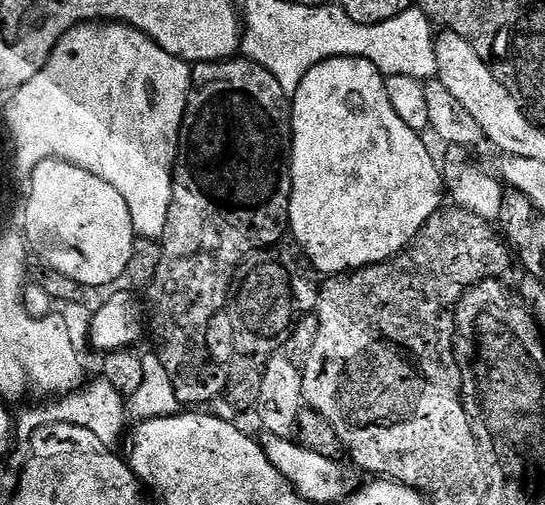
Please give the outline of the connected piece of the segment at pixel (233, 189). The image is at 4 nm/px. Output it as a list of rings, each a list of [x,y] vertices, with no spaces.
[[[234,57],[231,59],[220,59],[214,63],[198,63],[192,68],[192,73],[193,89],[189,93],[189,107],[185,110],[185,126],[181,133],[181,145],[177,153],[177,166],[173,168],[173,201],[171,205],[171,213],[167,215],[167,229],[159,240],[159,244],[162,249],[162,261],[159,263],[159,269],[158,272],[155,273],[153,282],[147,287],[147,292],[149,292],[149,299],[147,297],[147,327],[151,332],[151,335],[153,331],[153,343],[157,346],[157,349],[155,349],[155,356],[157,356],[159,361],[163,363],[164,368],[167,369],[167,374],[171,377],[171,384],[174,385],[175,395],[178,398],[179,403],[181,405],[187,405],[187,403],[190,403],[190,405],[193,406],[190,408],[197,409],[200,408],[197,407],[200,403],[202,403],[202,405],[208,405],[215,401],[216,398],[224,396],[229,386],[229,376],[226,368],[216,363],[211,353],[208,351],[207,329],[211,323],[211,319],[220,311],[226,310],[227,304],[231,299],[231,292],[235,286],[235,276],[238,274],[243,260],[258,251],[264,251],[267,247],[277,246],[278,243],[282,242],[282,240],[286,238],[287,232],[289,231],[289,202],[291,201],[291,189],[293,188],[293,178],[291,177],[291,165],[293,164],[293,109],[291,106],[290,96],[283,93],[283,85],[279,85],[279,81],[272,73],[270,73],[270,71],[263,69],[263,65],[254,63],[252,59]]]

